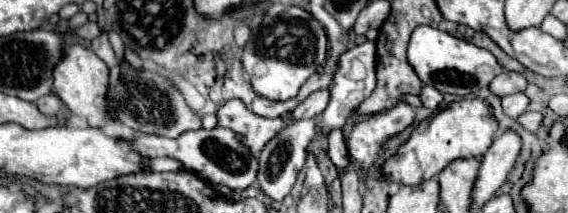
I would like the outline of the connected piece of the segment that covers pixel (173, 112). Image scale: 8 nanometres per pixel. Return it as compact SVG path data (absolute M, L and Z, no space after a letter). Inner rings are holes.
M106 34L94 38L90 42L90 48L108 64L110 84L108 84L106 106L108 106L108 114L116 122L144 134L156 134L156 136L166 136L166 138L178 138L182 132L198 130L202 126L200 116L188 108L184 94L170 78L154 70L146 70L146 68L136 70L126 60L118 60Z

